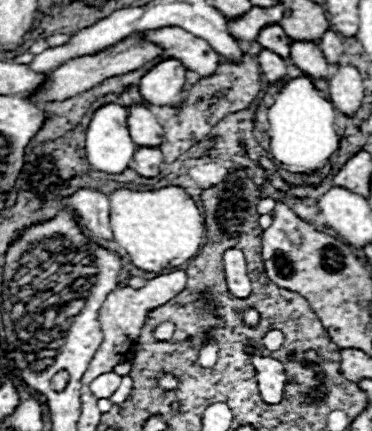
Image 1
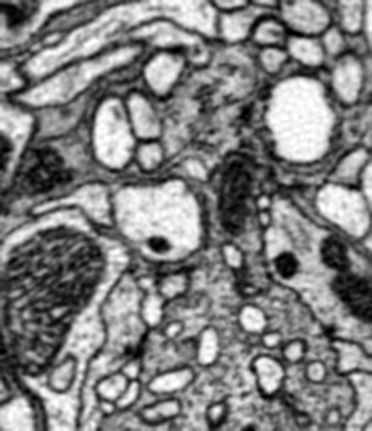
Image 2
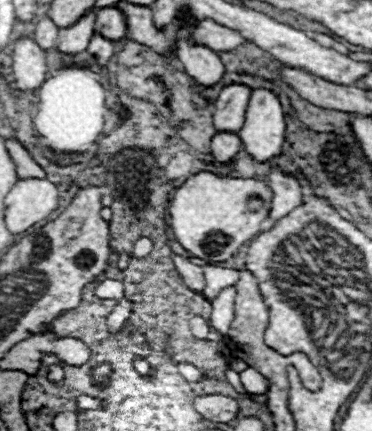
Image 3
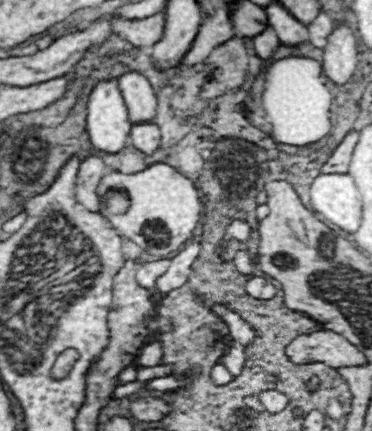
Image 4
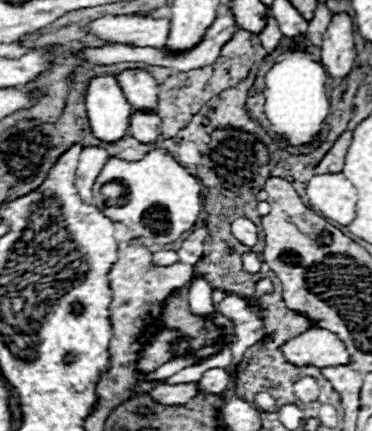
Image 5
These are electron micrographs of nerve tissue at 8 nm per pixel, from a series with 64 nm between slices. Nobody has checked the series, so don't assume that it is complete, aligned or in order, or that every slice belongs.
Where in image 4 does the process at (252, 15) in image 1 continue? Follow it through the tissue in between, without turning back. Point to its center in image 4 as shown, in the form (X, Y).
(213, 30)

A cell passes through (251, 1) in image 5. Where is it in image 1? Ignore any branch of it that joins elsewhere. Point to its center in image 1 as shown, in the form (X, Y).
(272, 38)

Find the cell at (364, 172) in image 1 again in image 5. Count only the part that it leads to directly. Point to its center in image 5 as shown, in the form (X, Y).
(333, 162)

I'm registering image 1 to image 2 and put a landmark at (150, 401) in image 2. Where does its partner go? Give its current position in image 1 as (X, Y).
(148, 395)

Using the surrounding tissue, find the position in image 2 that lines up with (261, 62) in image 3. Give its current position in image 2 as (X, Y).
(109, 59)

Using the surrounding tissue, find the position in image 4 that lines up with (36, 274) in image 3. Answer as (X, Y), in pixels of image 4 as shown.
(333, 278)

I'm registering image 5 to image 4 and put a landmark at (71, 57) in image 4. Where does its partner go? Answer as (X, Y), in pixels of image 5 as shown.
(67, 57)

